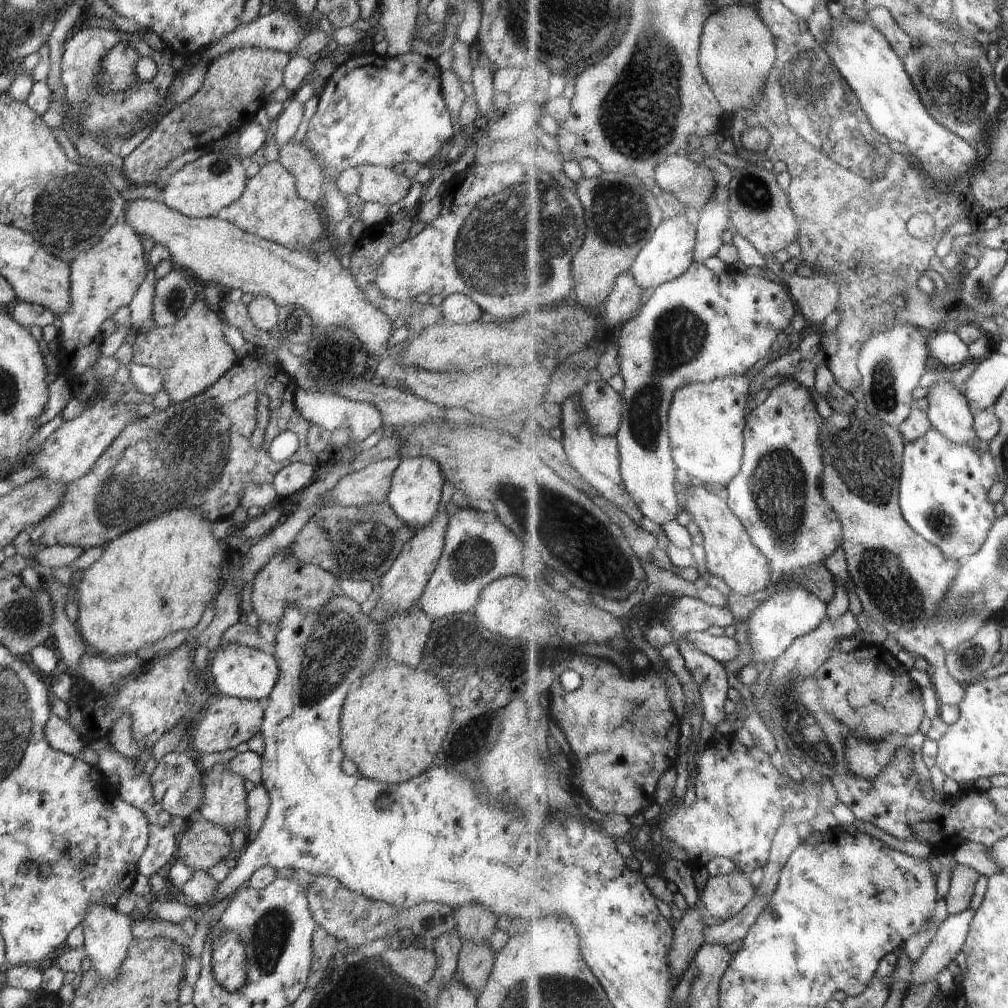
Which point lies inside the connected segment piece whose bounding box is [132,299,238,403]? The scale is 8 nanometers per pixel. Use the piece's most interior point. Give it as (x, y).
(191, 355)

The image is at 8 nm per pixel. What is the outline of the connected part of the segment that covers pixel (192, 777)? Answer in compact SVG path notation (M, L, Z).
M175 750L166 754L156 765L149 778L153 788L155 801L170 815L183 818L186 823L199 817L205 805L204 776L200 768L190 758L188 751L180 753Z

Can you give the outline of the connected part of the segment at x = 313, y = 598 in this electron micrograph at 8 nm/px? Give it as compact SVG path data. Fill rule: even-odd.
M290 548L279 550L255 574L251 594L253 611L268 624L278 624L288 605L299 606L303 613L315 611L338 591L338 578L320 566L309 565L294 556Z

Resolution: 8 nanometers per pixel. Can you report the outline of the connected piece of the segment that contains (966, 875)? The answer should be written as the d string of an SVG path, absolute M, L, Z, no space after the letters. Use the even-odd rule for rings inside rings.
M957 863L952 876L951 889L946 897L950 915L957 915L972 908L977 886L982 877L978 870Z

